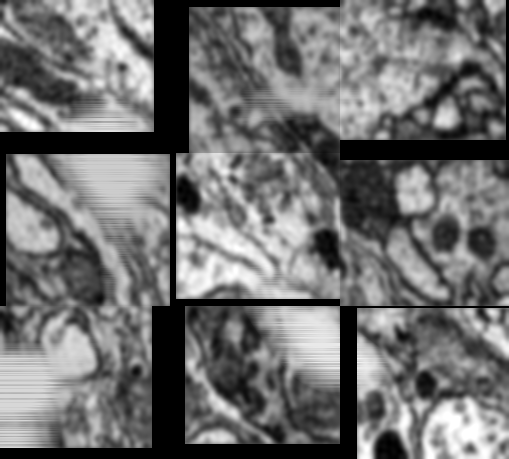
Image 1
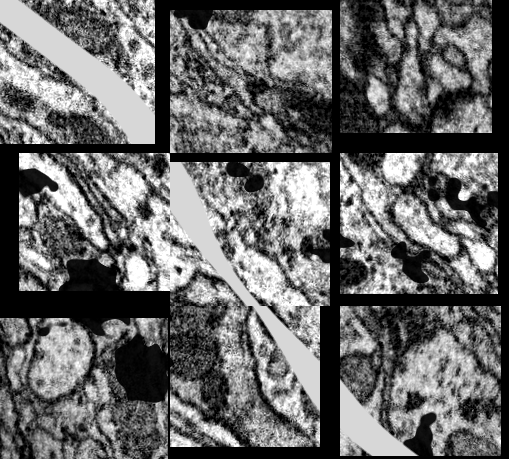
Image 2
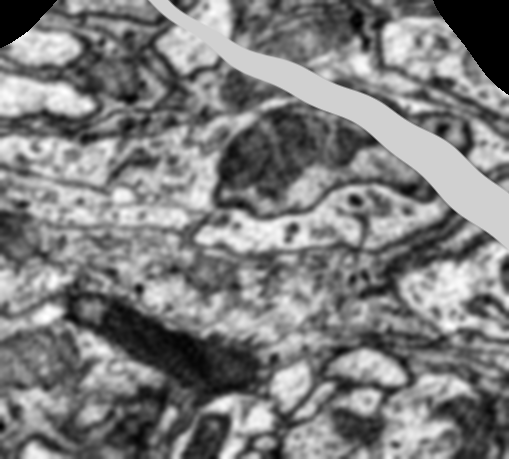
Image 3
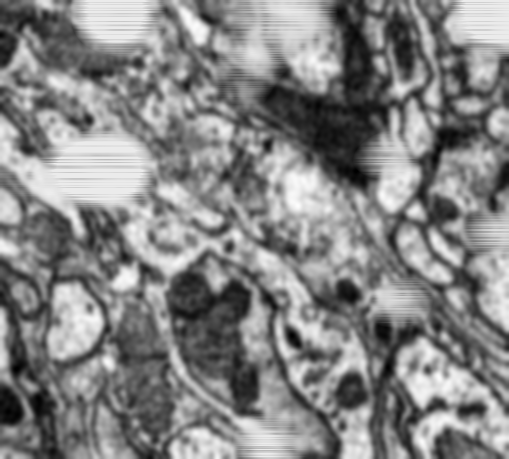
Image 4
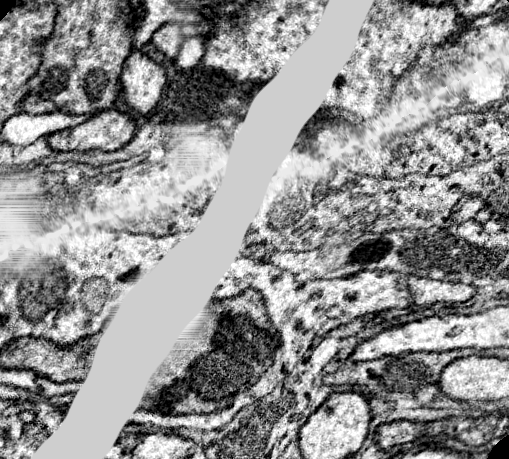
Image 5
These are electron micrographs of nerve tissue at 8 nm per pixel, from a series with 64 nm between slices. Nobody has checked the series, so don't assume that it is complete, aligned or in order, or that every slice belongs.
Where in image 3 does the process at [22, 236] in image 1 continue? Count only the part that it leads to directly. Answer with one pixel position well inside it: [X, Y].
[29, 45]

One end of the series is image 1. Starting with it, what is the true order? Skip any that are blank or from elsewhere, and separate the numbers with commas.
1, 5, 2, 4, 3

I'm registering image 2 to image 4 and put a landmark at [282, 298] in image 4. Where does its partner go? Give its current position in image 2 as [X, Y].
[276, 303]

